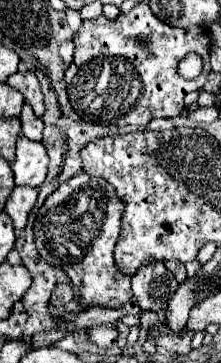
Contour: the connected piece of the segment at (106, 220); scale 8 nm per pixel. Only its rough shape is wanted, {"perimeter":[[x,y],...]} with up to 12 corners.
{"perimeter":[[85,171],[35,219],[37,251],[85,305],[119,309],[123,201]]}

